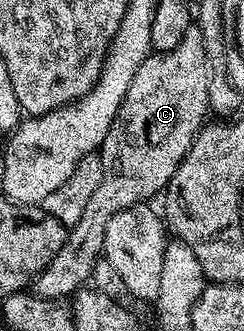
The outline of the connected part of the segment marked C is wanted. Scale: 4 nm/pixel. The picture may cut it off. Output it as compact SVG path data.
M191 26L183 34L182 41L173 49L154 51L143 62L143 66L135 70L135 78L111 122L111 130L107 130L107 138L101 143L99 149L105 171L103 182L99 182L99 190L95 190L95 195L87 201L83 218L79 218L79 222L68 229L65 244L59 250L59 254L51 258L49 265L33 281L31 285L33 295L42 296L48 300L64 301L90 283L93 267L97 265L98 260L102 259L105 250L107 222L111 222L111 218L119 214L119 210L127 210L136 204L152 201L151 198L156 192L157 195L164 193L169 187L175 170L179 170L183 158L196 142L197 133L206 123L205 115L210 115L210 112L207 50L203 46L203 34L200 28Z

